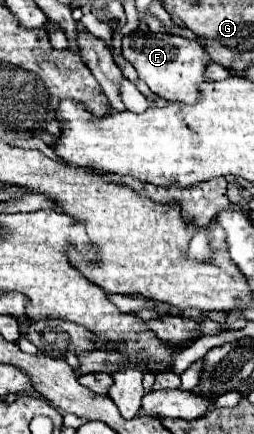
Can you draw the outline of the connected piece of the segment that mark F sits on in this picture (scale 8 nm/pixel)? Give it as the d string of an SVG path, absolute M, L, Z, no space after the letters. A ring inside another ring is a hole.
M139 25L133 33L123 37L123 55L137 69L139 79L145 81L147 87L161 99L171 103L195 103L199 95L195 87L205 81L205 51L199 43L179 35L151 33L143 29L143 25Z

